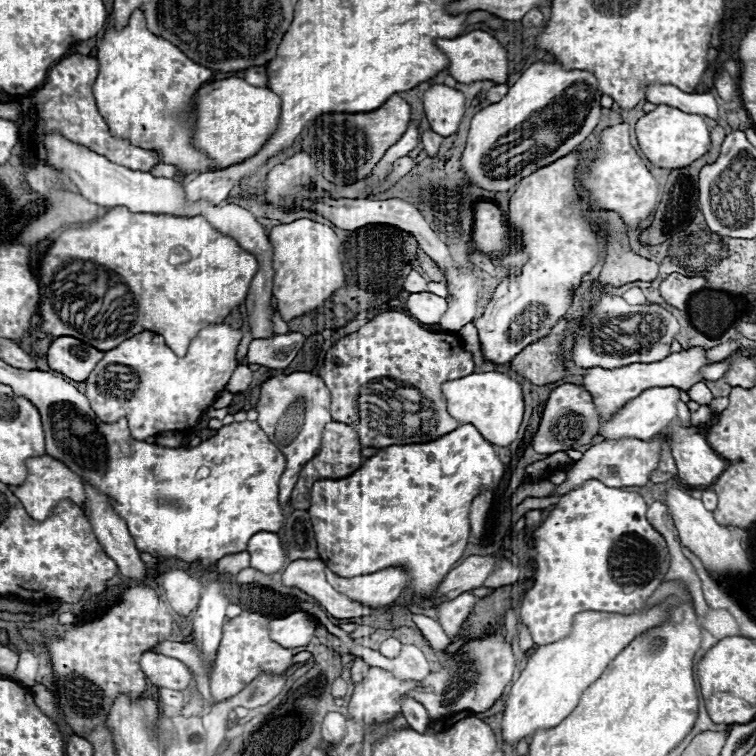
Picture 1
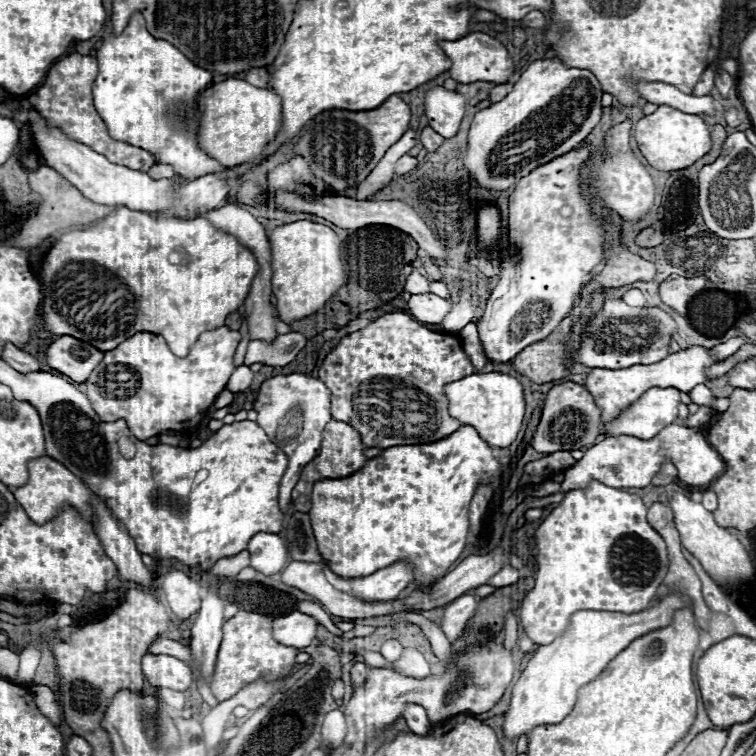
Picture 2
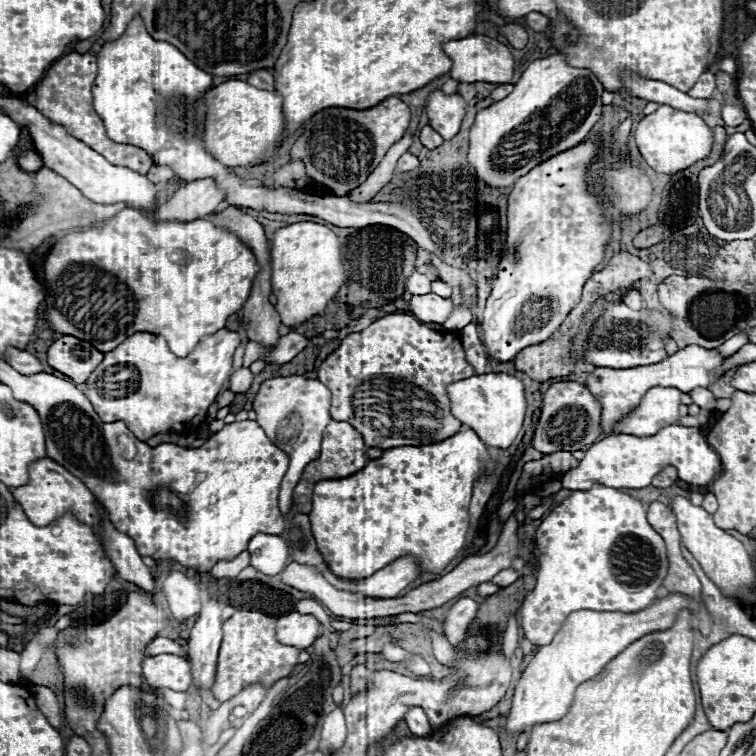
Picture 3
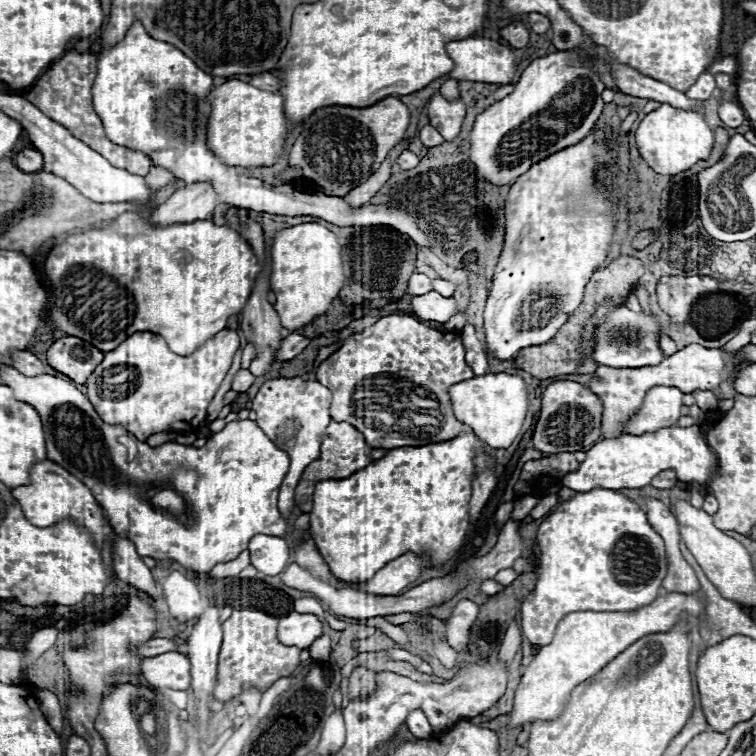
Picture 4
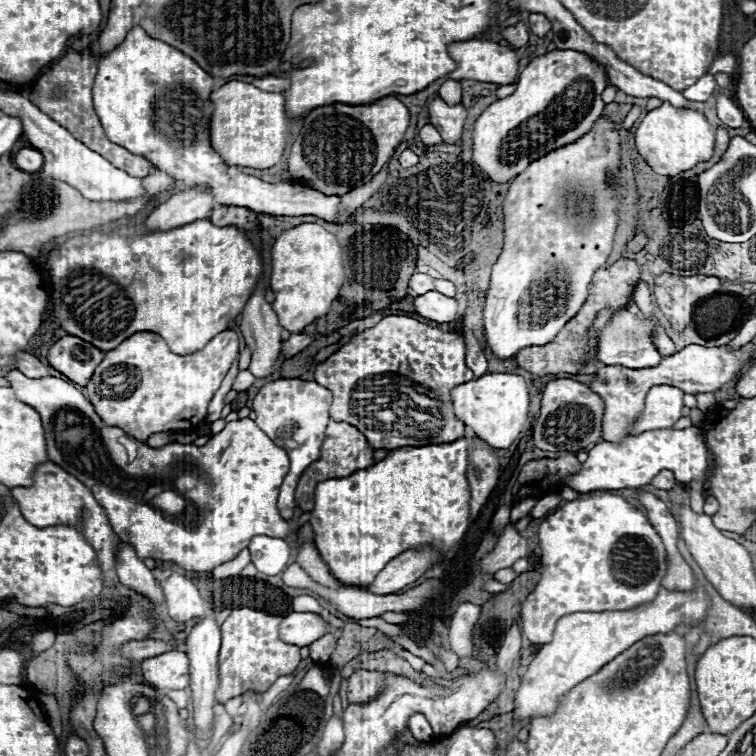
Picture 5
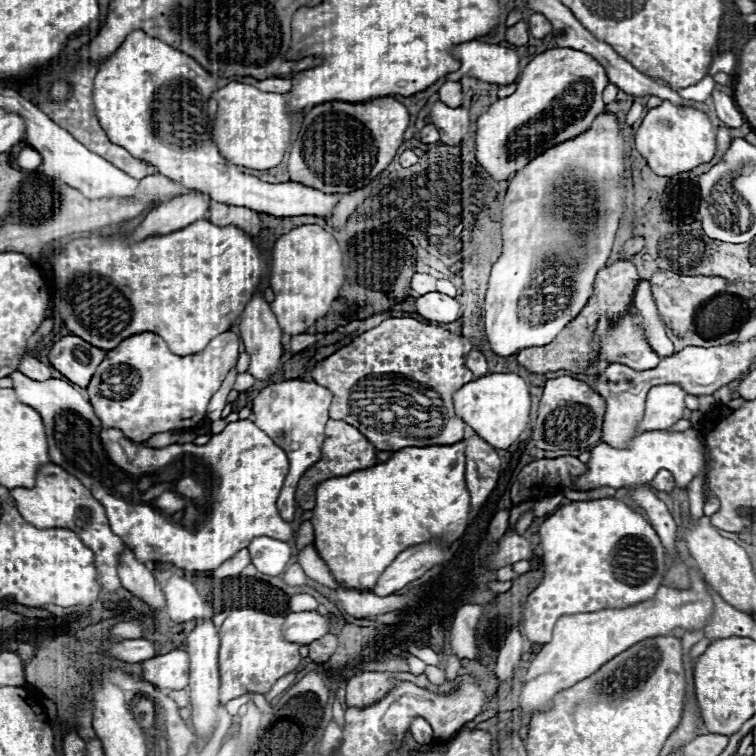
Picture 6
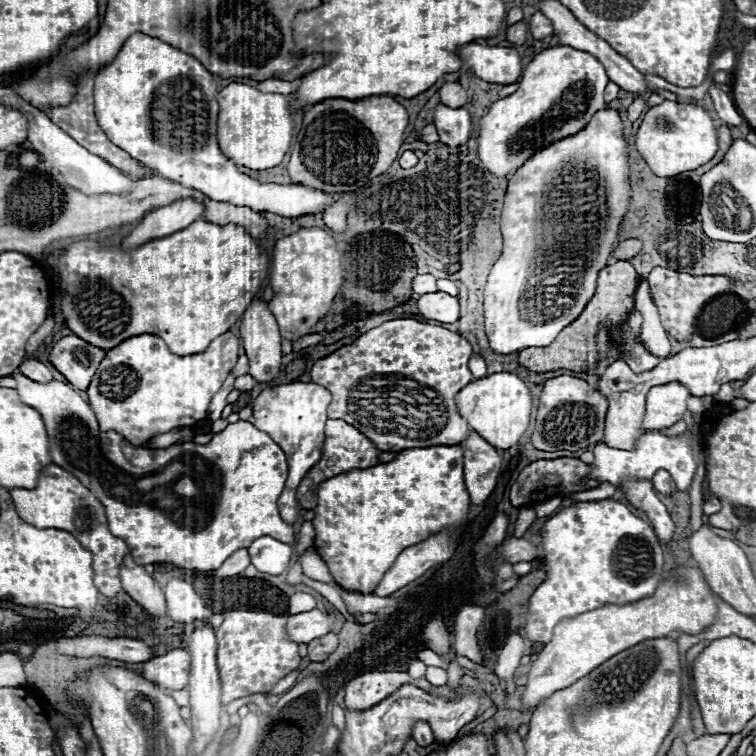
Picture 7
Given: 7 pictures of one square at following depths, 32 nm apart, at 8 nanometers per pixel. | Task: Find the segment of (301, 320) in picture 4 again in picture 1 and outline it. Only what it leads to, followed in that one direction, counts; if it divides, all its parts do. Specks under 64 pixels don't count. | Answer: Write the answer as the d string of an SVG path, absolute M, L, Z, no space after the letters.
M302 218L274 226L268 238L274 246L274 296L278 302L278 312L286 322L324 306L324 302L346 284L344 266L340 260L342 242L332 228Z

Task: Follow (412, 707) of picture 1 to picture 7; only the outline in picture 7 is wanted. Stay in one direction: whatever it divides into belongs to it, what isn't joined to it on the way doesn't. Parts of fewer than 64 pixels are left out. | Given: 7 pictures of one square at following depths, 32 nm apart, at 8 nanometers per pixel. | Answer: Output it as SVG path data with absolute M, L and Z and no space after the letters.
M426 722L414 724L414 736L412 736L412 738L418 742L418 746L428 746L428 744L434 742L432 730L430 730L430 726L428 726Z

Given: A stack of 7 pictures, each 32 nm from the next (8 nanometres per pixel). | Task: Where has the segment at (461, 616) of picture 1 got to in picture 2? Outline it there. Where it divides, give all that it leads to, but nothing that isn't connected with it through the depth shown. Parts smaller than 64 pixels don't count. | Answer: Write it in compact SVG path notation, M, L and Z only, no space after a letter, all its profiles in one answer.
M468 594L456 598L454 602L450 602L450 604L446 606L444 616L442 616L440 622L442 622L442 628L444 628L444 632L448 634L448 640L450 640L452 644L462 638L468 620L470 620L470 618L474 616L474 612L476 612L476 606L478 606L478 602L476 602L472 596L468 596Z

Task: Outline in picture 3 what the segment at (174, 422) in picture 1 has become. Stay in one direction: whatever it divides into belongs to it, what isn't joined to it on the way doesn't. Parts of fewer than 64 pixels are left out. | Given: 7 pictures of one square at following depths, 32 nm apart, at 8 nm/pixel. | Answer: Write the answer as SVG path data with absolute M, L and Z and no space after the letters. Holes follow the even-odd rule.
M222 328L216 334L206 336L186 358L180 358L170 352L162 336L136 332L118 348L104 354L104 360L86 382L86 396L102 422L126 422L126 428L138 440L148 440L150 436L168 430L196 428L206 418L208 406L214 402L220 386L230 374L232 356L238 344L238 332ZM118 364L124 366L124 370L110 374L108 368Z

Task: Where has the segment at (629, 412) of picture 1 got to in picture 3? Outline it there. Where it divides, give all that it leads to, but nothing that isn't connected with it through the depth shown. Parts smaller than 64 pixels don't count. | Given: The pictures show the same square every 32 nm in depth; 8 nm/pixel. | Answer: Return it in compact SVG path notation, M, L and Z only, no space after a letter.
M654 386L650 388L640 406L630 412L624 420L616 424L616 434L634 434L634 436L650 436L670 424L676 424L680 414L680 396L678 388L664 388Z

